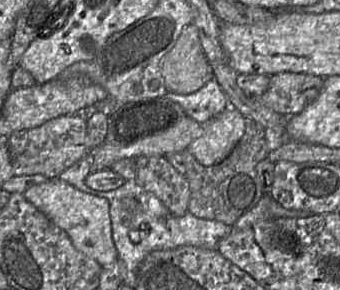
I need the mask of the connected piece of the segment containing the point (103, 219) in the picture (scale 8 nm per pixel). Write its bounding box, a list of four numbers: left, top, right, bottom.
[24,178,118,265]

